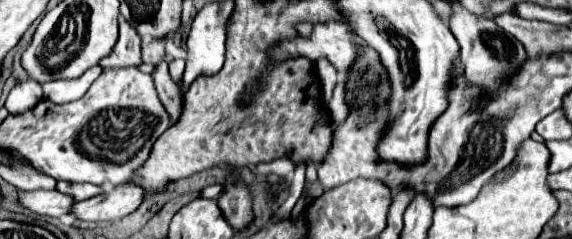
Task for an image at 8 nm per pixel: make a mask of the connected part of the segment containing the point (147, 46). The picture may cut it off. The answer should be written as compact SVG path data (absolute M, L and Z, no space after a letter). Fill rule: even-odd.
M150 40L142 44L142 62L144 64L160 64L164 60L164 44L166 40Z

